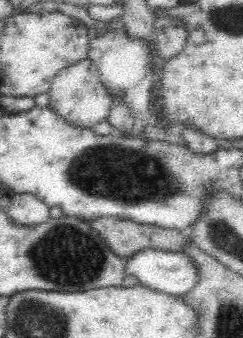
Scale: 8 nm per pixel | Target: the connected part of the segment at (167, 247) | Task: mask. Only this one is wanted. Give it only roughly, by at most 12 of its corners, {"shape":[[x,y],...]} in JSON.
{"shape":[[116,217],[89,222],[117,256],[184,252],[182,231]]}

